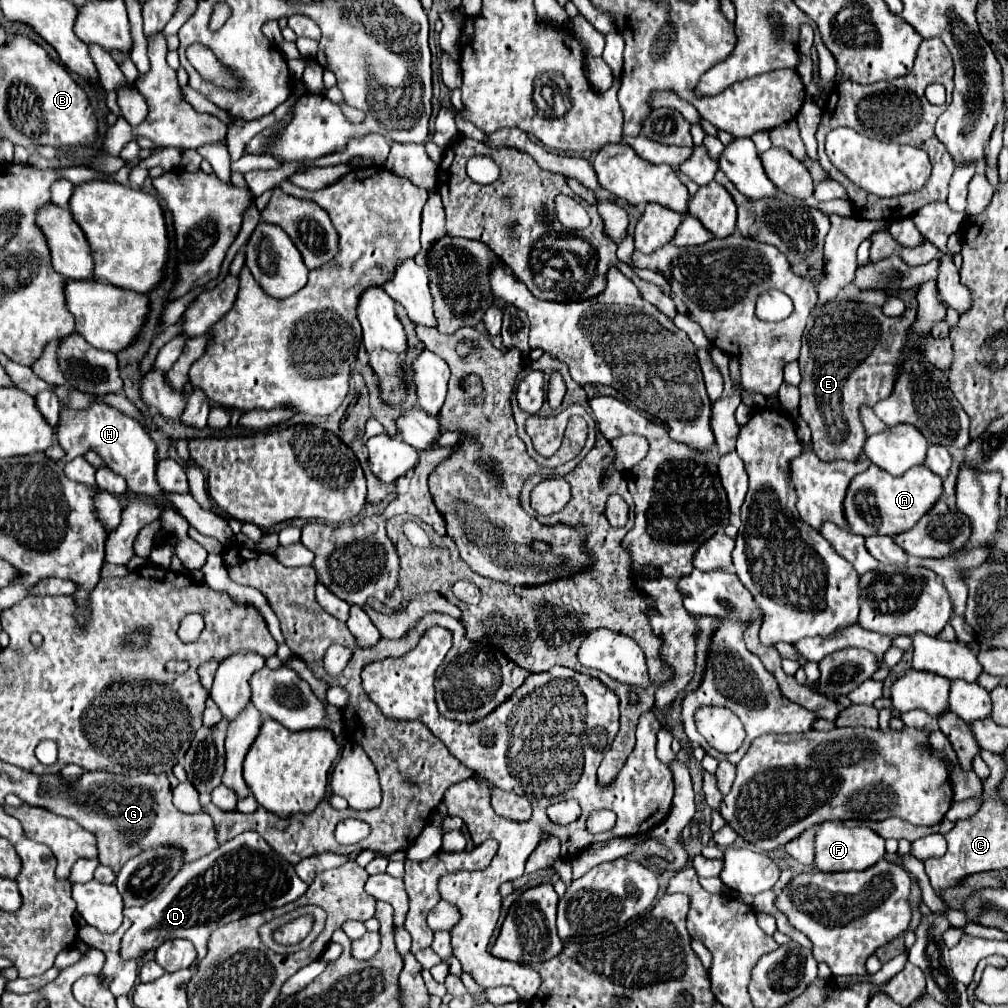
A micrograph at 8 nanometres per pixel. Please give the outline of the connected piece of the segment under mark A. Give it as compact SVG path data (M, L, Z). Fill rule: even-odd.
M871 465L865 473L859 473L851 481L845 497L845 517L849 521L851 533L857 533L861 537L869 537L869 535L895 537L903 531L909 531L937 503L941 493L943 493L941 477L937 477L925 465L909 469L903 477L893 477L887 471Z

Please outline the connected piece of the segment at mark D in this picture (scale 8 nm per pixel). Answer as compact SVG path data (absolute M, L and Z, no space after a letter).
M245 831L205 857L191 861L191 865L183 865L177 877L173 877L173 881L153 901L143 907L131 907L133 925L123 937L121 955L125 959L137 957L157 949L157 945L169 941L171 937L181 937L189 939L197 949L197 959L191 967L195 973L197 963L207 953L209 935L219 927L219 919L221 925L227 925L265 909L283 907L285 903L299 899L307 887L309 885L297 877L289 861L285 861L271 847L267 849L261 835L255 831Z

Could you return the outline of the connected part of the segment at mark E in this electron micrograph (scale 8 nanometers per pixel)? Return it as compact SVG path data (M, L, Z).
M855 299L815 305L811 311L799 355L803 377L799 383L799 415L811 427L813 451L821 461L857 459L857 453L865 445L859 411L863 405L873 407L893 391L903 363L907 335L915 319L915 309L907 309L903 317L887 317L881 307Z

